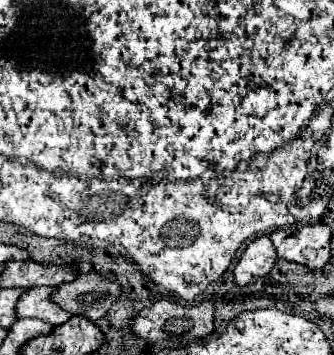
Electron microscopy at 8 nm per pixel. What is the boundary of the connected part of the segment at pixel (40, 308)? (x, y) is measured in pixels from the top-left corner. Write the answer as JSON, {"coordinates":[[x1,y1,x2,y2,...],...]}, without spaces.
{"coordinates":[[33,287,21,293,17,301,17,317,37,317,51,325,65,323,71,315,51,301,51,287]]}

